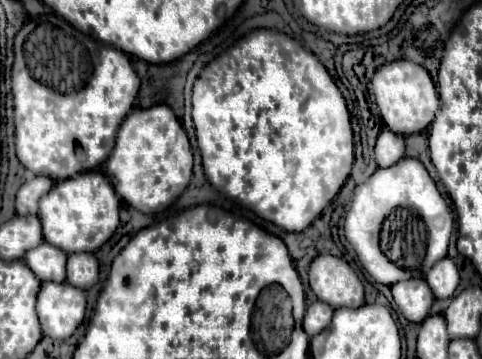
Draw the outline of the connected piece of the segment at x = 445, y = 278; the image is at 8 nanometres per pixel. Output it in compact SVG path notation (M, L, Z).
M444 257L430 269L430 273L426 273L426 281L428 281L430 289L434 289L436 299L448 299L454 295L458 283L460 283L460 273L458 273L456 265L452 263L452 259Z

